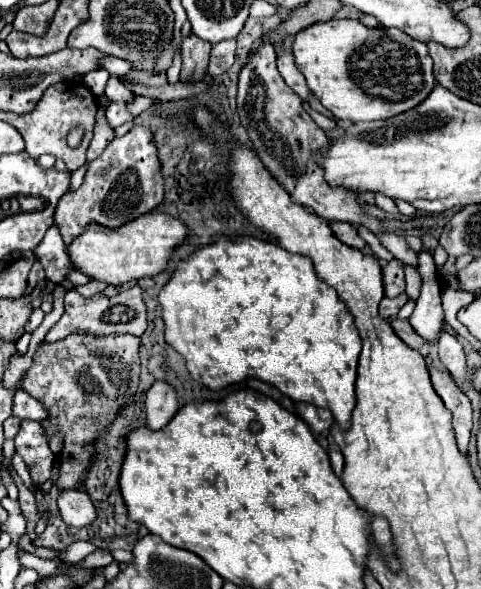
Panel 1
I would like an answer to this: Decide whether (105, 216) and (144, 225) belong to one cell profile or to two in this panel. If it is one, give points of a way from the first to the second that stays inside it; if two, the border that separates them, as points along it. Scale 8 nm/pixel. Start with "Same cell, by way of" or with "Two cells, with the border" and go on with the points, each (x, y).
Two cells, with the border (67, 247), (75, 241), (75, 238), (83, 234), (88, 225), (104, 226), (104, 229), (119, 229), (121, 226), (135, 221), (135, 218), (157, 210)

